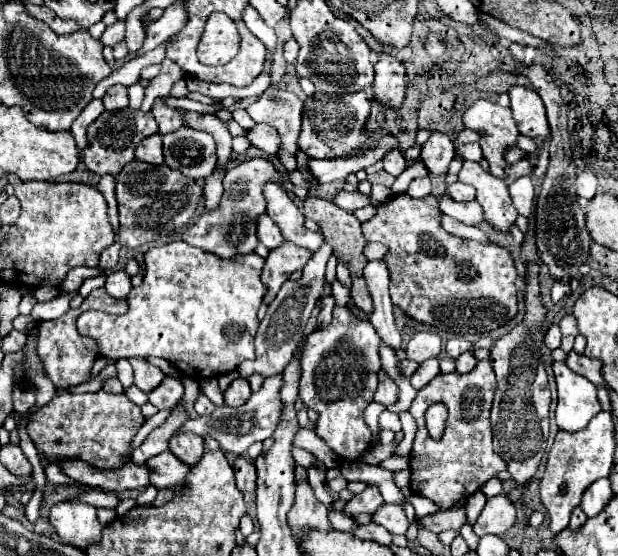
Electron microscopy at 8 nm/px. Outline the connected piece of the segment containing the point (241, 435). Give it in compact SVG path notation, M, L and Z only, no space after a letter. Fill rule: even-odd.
M280 375L276 377L268 377L262 385L262 389L258 393L252 393L250 399L242 405L242 407L228 407L228 405L222 405L222 407L216 407L210 415L200 415L196 419L188 419L182 427L176 429L176 433L182 433L182 431L190 431L190 433L196 433L196 435L212 435L218 443L220 443L220 449L222 451L228 451L228 453L234 453L234 455L242 455L252 443L256 441L264 441L268 439L276 425L278 425L278 417L280 417L280 409L282 409L282 401L278 397L278 389L280 389Z

